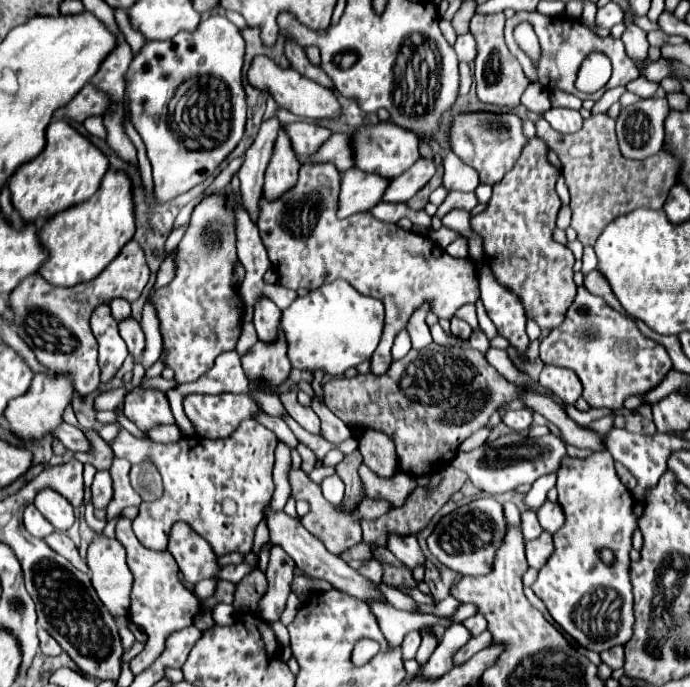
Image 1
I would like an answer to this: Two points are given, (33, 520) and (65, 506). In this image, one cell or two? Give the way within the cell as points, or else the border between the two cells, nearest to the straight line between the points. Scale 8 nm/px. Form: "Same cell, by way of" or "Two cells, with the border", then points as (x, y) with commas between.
Two cells, with the border (33, 504), (56, 530)

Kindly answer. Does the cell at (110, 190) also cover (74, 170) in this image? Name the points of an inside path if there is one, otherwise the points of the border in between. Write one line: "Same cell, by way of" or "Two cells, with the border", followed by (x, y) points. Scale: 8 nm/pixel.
Two cells, with the border (41, 224), (44, 220), (53, 217), (53, 215), (90, 199), (99, 189), (105, 173), (110, 168)

